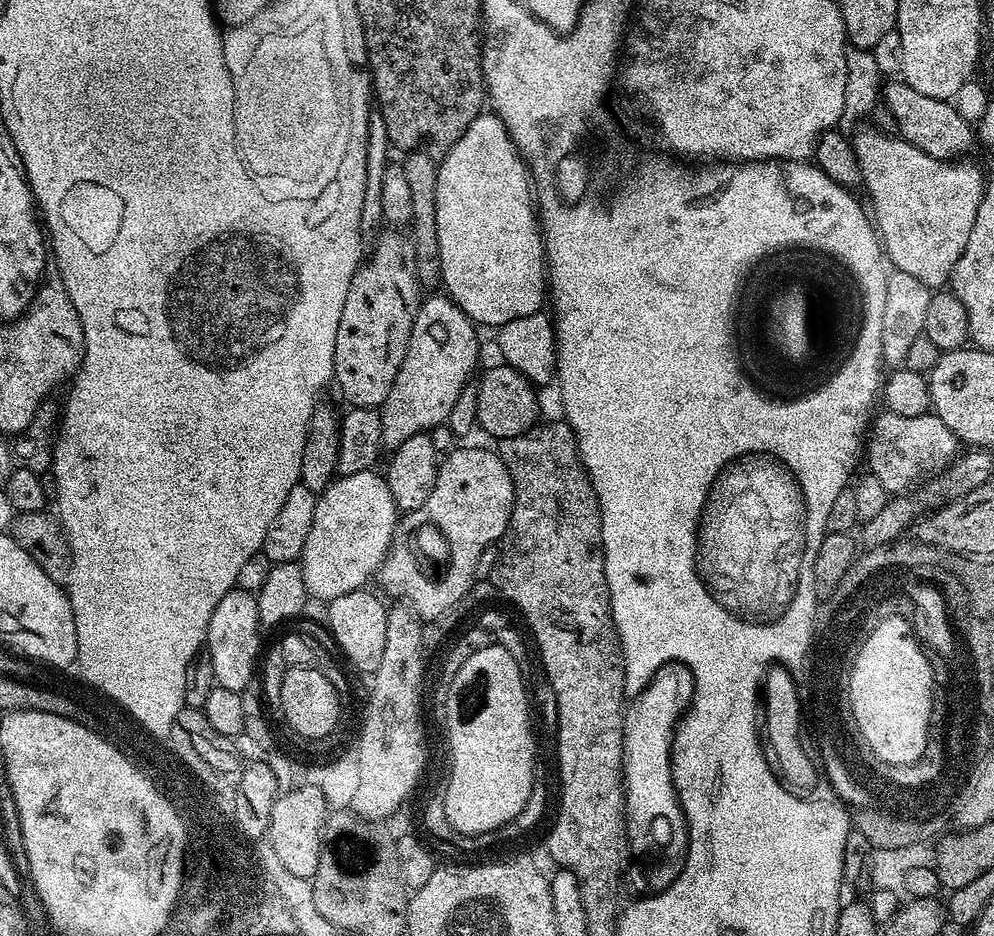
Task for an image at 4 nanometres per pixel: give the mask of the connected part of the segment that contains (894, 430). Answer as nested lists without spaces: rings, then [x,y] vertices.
[[[887,410],[881,413],[873,419],[869,429],[864,458],[866,464],[868,460],[869,473],[878,478],[889,495],[907,493],[918,480],[947,471],[957,459],[959,440],[935,413],[927,412],[917,418],[903,417]]]

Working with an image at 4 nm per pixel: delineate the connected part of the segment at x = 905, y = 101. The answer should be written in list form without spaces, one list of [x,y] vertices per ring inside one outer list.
[[[896,78],[893,84],[885,83],[882,88],[882,104],[894,114],[896,132],[908,144],[918,150],[930,154],[930,158],[938,160],[959,161],[968,152],[968,147],[974,144],[974,128],[968,120],[955,108],[955,103],[926,98],[926,94],[918,94],[903,79]]]

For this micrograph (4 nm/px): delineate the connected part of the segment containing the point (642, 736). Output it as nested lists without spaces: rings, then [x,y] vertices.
[[[664,674],[652,676],[648,685],[627,701],[624,710],[624,815],[628,848],[636,852],[664,852],[664,857],[653,866],[648,876],[652,890],[669,888],[678,874],[682,874],[688,856],[688,823],[684,820],[672,781],[672,736],[685,711],[682,704],[668,704],[668,680]]]

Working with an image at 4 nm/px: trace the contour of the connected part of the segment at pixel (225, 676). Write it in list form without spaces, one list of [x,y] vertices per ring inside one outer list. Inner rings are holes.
[[[235,587],[226,594],[226,598],[222,598],[222,602],[218,602],[218,606],[214,606],[206,637],[206,654],[214,666],[219,687],[243,693],[251,685],[248,683],[255,672],[257,675],[258,657],[261,655],[260,631],[262,625],[258,618],[258,602],[253,593]]]

